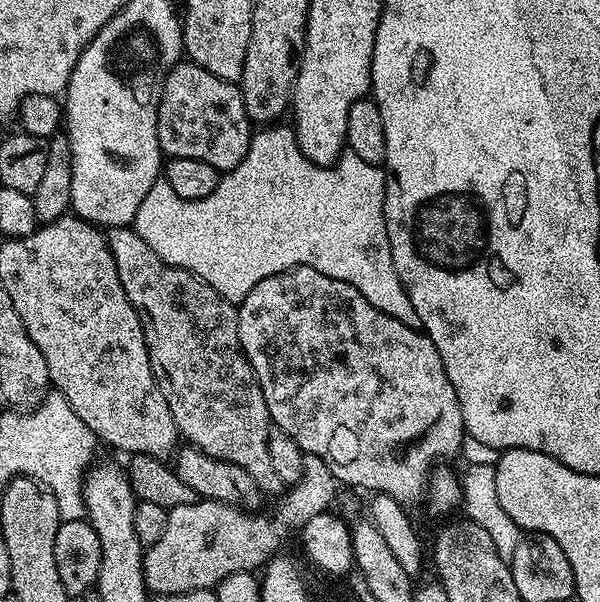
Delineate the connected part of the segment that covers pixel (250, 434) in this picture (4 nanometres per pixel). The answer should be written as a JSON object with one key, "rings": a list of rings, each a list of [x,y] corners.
{"rings":[[[134,226],[110,228],[106,237],[107,248],[113,253],[113,261],[117,265],[117,277],[121,277],[121,285],[133,309],[139,314],[155,380],[161,393],[165,393],[165,401],[169,401],[169,413],[173,413],[180,436],[190,446],[209,453],[209,457],[241,465],[241,469],[253,477],[260,492],[282,492],[285,484],[281,477],[277,477],[269,457],[269,433],[273,429],[271,414],[265,405],[255,370],[243,353],[236,304],[222,299],[217,289],[209,286],[204,279],[198,279],[180,267],[163,263],[161,257],[157,257],[157,253],[153,253],[153,249],[141,241]]]}

